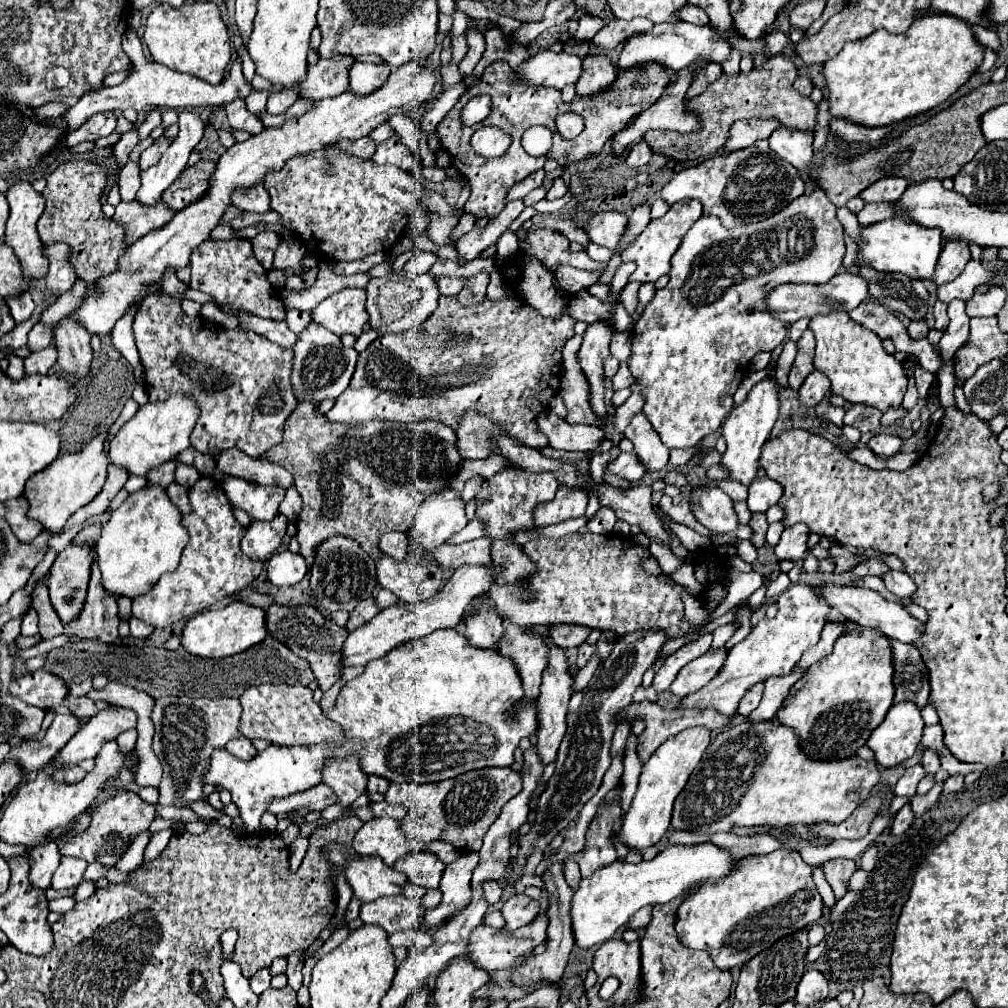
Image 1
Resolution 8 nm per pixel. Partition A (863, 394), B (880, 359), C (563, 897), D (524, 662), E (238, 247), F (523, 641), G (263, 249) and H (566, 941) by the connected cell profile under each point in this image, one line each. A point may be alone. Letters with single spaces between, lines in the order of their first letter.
A B
C H
D F
E
G

